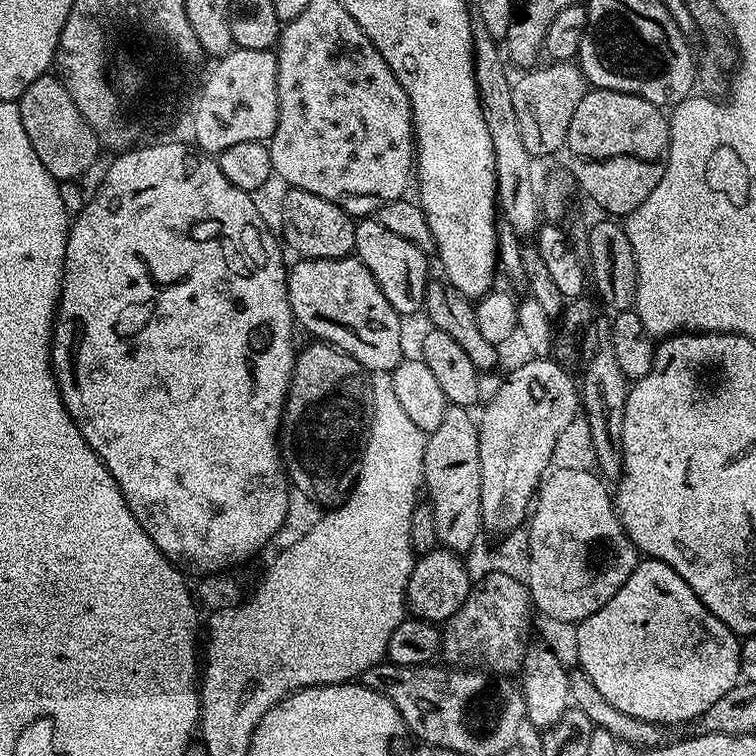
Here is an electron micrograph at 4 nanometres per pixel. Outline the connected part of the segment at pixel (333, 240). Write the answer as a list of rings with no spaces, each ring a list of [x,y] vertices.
[[[289,187],[287,191],[284,201],[280,204],[278,232],[283,243],[287,247],[289,244],[297,252],[295,254],[297,257],[310,260],[333,260],[353,255],[357,226],[357,221],[353,217],[342,211],[335,200],[318,198],[318,194],[310,194],[310,190]]]

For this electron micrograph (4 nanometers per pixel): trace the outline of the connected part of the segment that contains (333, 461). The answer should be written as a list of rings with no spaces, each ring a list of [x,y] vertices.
[[[312,342],[309,348],[299,349],[296,365],[292,367],[292,381],[284,398],[284,417],[280,420],[280,463],[290,481],[308,500],[325,504],[331,510],[341,504],[356,482],[360,457],[372,424],[372,381],[366,369],[350,354],[332,344]]]

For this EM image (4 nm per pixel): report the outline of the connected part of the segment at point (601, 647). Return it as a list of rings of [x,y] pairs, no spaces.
[[[641,559],[635,570],[630,574],[630,578],[626,578],[622,590],[618,590],[618,594],[614,594],[614,598],[610,598],[610,602],[606,602],[606,606],[602,606],[602,610],[590,614],[590,618],[581,620],[579,624],[575,625],[574,632],[576,632],[576,656],[580,659],[579,671],[585,672],[590,678],[590,682],[594,682],[594,686],[598,686],[602,698],[606,698],[606,702],[610,702],[610,706],[622,710],[622,714],[630,714],[634,718],[642,718],[646,722],[654,722],[665,726],[684,723],[687,725],[689,722],[695,722],[701,714],[710,710],[710,706],[714,706],[714,702],[718,702],[718,698],[722,698],[722,694],[726,694],[726,690],[730,690],[735,684],[741,683],[742,680],[740,674],[740,640],[737,633],[730,631],[696,597],[694,590],[690,590],[690,586],[686,586],[684,579],[670,566],[666,566],[666,562],[661,560]]]

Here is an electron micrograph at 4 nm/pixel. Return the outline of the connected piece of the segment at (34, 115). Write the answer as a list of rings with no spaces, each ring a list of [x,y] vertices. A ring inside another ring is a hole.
[[[50,72],[40,75],[26,88],[17,104],[30,144],[47,172],[58,182],[81,179],[80,176],[93,166],[102,152],[102,145],[59,77]]]

